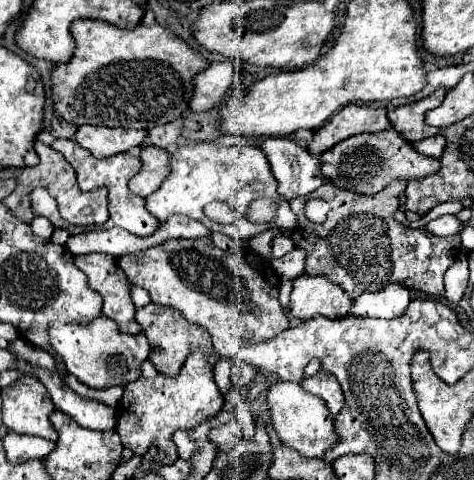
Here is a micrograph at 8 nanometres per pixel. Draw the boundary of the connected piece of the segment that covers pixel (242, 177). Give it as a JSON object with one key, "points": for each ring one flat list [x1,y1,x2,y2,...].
{"points":[[187,143,171,155,171,173,161,189,147,197,147,211,155,215,161,223,171,215,181,213,189,219,201,221,207,229,211,229,211,219,205,217,203,205,211,201,223,201,239,215,245,215,249,203,257,197,271,197,277,203,277,219,273,223,277,225,277,231,295,229,297,219,289,209,289,203,279,197,269,161,259,147,217,147,213,143]]}

